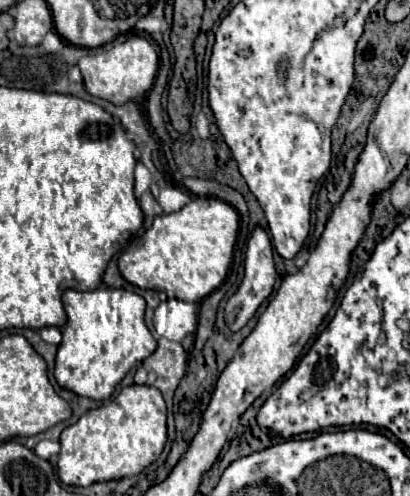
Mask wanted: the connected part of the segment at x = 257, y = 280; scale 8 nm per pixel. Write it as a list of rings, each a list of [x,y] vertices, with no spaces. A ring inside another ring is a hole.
[[[257,228],[257,230],[259,232],[251,232],[249,244],[247,244],[243,282],[237,288],[237,292],[227,300],[227,306],[225,306],[225,324],[233,332],[241,330],[247,324],[247,320],[253,318],[255,310],[263,304],[263,300],[269,298],[269,294],[273,292],[273,286],[275,286],[275,266],[273,266],[273,252],[269,246],[269,234],[261,228]]]

